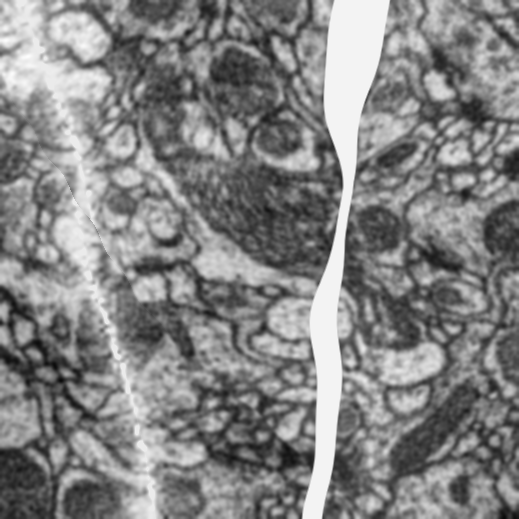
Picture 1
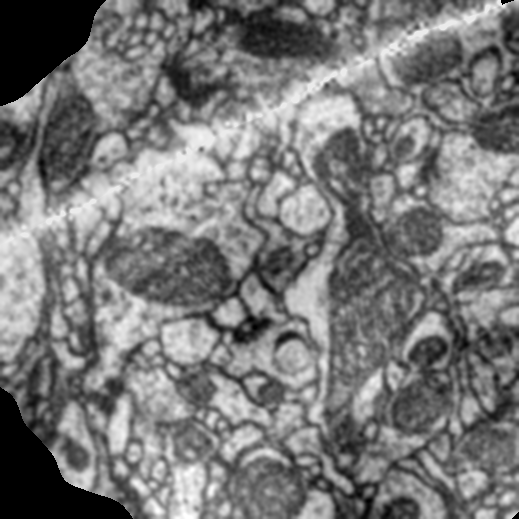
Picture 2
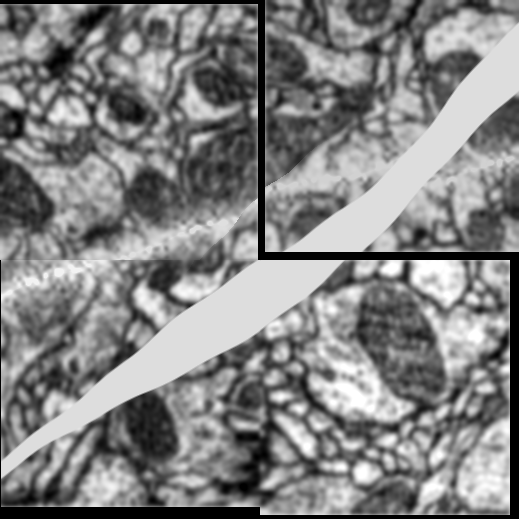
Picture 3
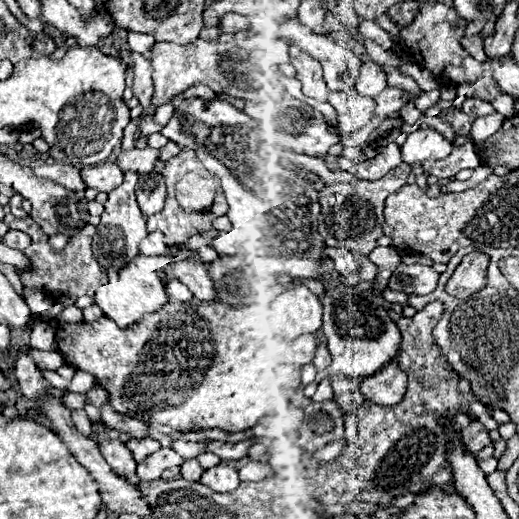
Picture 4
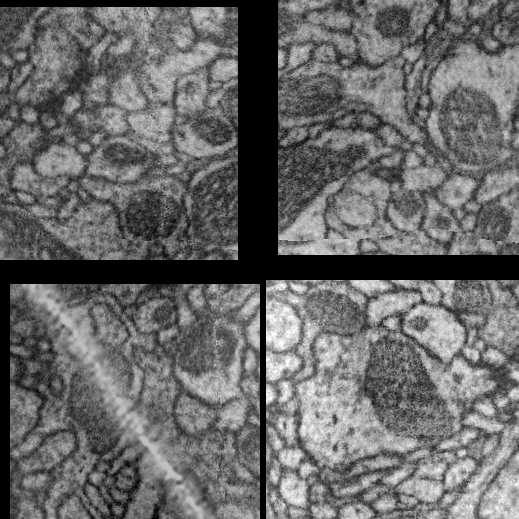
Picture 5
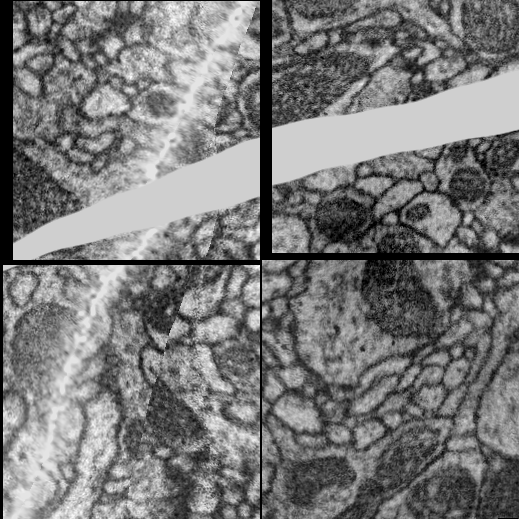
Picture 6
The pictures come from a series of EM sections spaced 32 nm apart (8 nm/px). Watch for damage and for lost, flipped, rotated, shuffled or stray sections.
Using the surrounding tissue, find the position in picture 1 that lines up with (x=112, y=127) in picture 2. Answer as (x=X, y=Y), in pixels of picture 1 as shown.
(x=205, y=465)

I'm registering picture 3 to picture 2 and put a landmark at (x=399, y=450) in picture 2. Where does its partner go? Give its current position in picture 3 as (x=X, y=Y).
(x=319, y=54)

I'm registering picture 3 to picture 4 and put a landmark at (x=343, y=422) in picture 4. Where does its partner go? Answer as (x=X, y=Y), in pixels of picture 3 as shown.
(x=232, y=392)

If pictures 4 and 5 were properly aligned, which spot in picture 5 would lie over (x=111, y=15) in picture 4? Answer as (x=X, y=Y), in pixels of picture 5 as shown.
(x=436, y=16)

